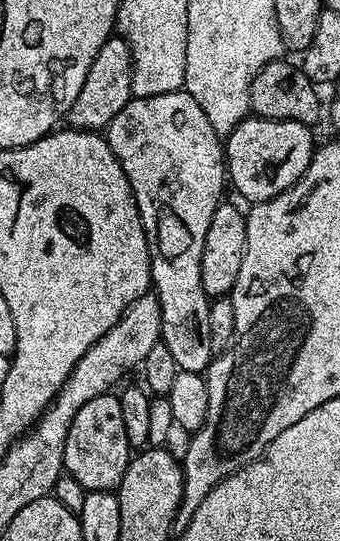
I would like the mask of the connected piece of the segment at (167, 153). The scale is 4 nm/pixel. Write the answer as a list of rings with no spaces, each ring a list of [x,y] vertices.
[[[185,90],[170,92],[164,96],[148,98],[131,97],[104,131],[106,142],[112,148],[136,200],[140,212],[140,224],[146,233],[150,253],[150,280],[153,293],[158,295],[162,306],[161,341],[172,352],[172,360],[179,370],[202,374],[212,361],[215,353],[210,343],[208,308],[211,298],[204,292],[200,280],[200,264],[204,256],[204,236],[208,236],[208,224],[216,216],[216,208],[224,201],[222,189],[227,189],[226,151],[223,139],[208,124],[196,100]]]

